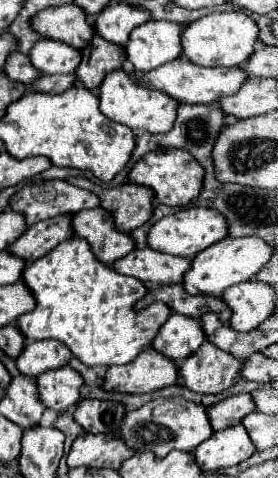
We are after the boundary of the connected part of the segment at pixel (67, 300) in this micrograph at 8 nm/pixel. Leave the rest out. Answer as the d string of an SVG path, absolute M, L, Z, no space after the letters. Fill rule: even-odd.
M71 237L45 257L29 263L23 271L23 281L37 301L31 313L17 319L23 335L27 339L59 339L89 367L131 363L153 343L161 325L171 315L165 303L153 303L143 311L133 311L135 301L147 293L145 283L103 265L83 237Z

